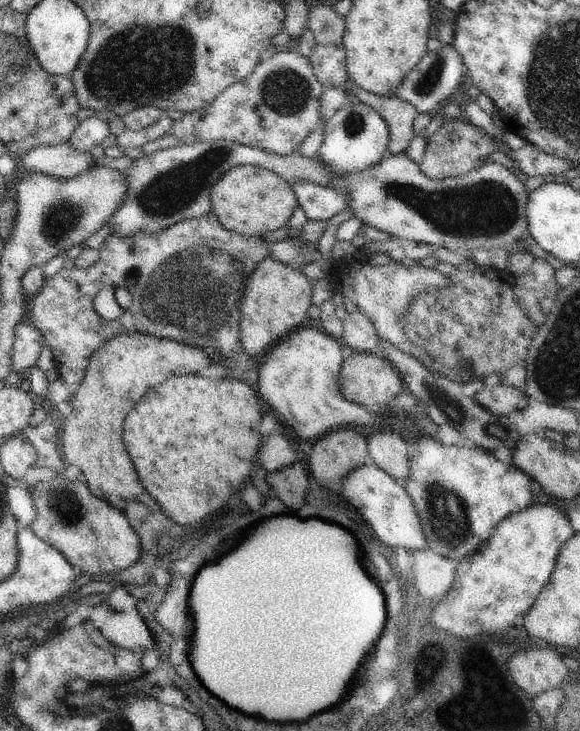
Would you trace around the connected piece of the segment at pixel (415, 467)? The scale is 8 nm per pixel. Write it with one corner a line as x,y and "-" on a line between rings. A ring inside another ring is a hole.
432,435
420,436
414,440
418,454
408,458
409,473
400,483
413,500
415,511
422,524
427,546
431,551
451,559
462,560
466,555
476,552
476,549
490,538
496,525
509,514
520,512
532,503
532,492
529,485
532,481
517,465
507,463
498,457
487,454
477,446
444,445

